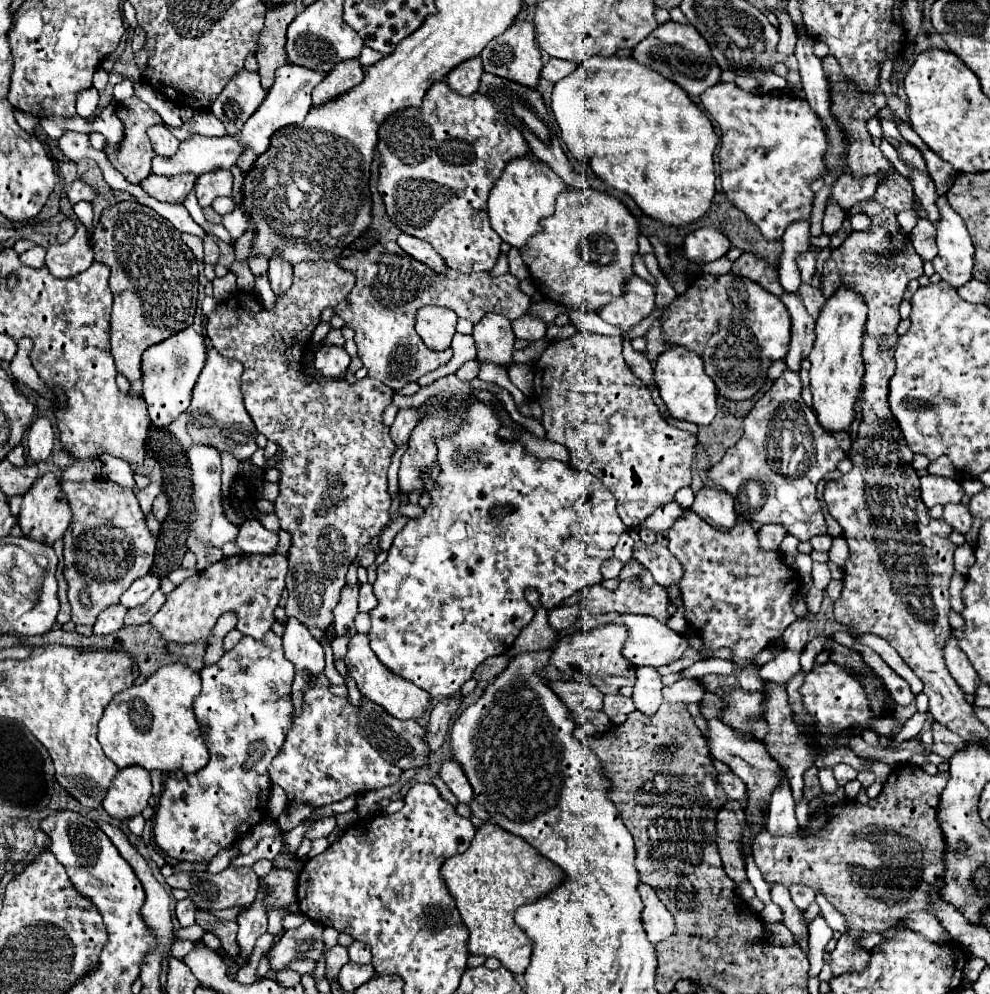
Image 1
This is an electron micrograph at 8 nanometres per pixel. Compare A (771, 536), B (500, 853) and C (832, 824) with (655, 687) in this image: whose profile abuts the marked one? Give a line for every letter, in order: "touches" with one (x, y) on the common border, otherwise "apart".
A: apart
B: apart
C: apart

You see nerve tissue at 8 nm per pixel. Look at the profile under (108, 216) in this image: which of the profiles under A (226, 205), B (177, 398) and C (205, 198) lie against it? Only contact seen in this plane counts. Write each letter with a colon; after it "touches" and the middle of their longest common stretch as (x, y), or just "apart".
A: apart
B: touches (155, 344)
C: apart

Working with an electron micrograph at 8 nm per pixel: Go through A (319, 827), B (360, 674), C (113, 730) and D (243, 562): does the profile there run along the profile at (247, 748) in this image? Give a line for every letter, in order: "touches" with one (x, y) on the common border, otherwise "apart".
A: apart
B: apart
C: touches (202, 767)
D: touches (255, 638)

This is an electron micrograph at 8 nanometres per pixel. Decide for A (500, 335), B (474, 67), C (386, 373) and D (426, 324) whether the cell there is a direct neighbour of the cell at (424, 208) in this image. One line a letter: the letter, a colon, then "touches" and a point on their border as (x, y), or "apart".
A: apart
B: touches (456, 91)
C: touches (466, 273)
D: apart

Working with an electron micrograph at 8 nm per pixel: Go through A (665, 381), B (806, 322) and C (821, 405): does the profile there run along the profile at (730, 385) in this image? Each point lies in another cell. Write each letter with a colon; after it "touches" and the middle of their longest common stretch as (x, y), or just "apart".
A: touches (702, 364)
B: touches (790, 325)
C: apart

